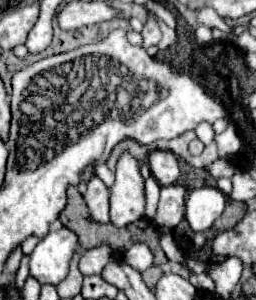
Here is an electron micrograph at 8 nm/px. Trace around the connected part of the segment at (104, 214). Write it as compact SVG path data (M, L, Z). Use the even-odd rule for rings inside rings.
M97 175L89 179L87 191L83 197L89 207L91 217L99 223L109 223L109 189Z

